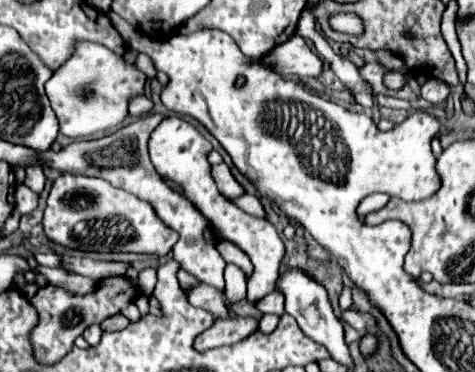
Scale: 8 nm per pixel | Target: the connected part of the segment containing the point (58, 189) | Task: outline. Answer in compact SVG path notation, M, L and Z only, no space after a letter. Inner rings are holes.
M60 175L52 185L48 195L48 207L44 211L44 233L46 237L56 237L56 243L80 251L96 251L96 253L146 253L146 255L168 255L178 241L178 233L164 225L152 205L120 191L108 181L96 177L76 177L76 175ZM74 193L90 193L94 197L94 205L88 209L74 209L68 199Z

